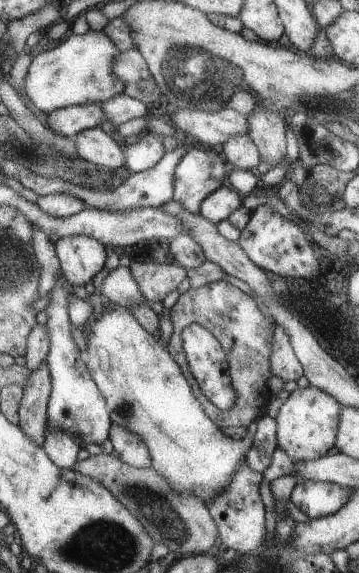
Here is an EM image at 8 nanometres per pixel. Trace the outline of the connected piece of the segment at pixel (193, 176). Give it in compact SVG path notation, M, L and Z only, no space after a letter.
M190 146L175 169L173 199L189 212L200 213L204 198L227 183L227 177L219 154Z

